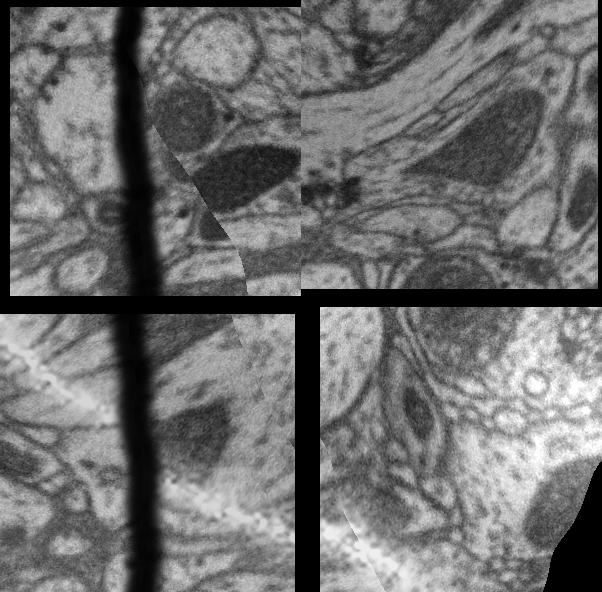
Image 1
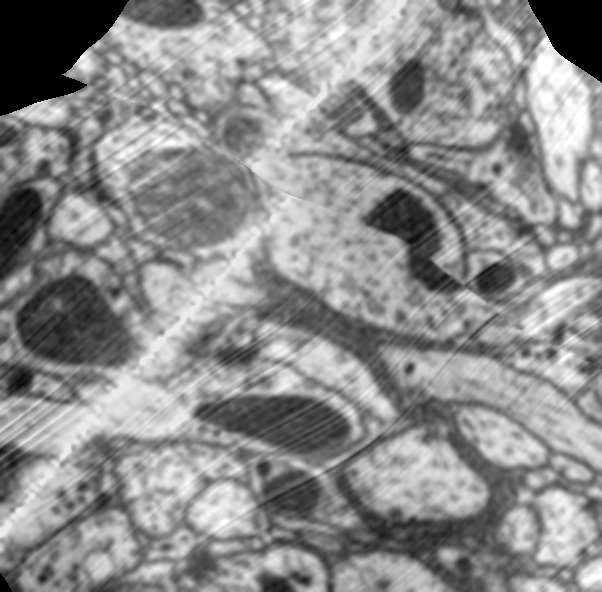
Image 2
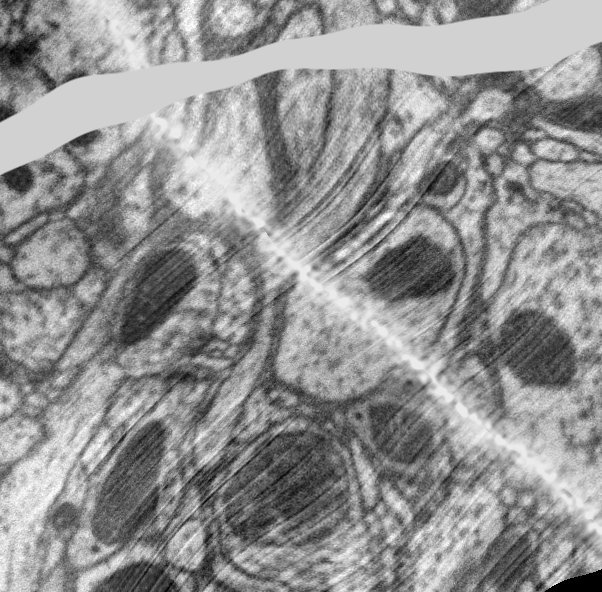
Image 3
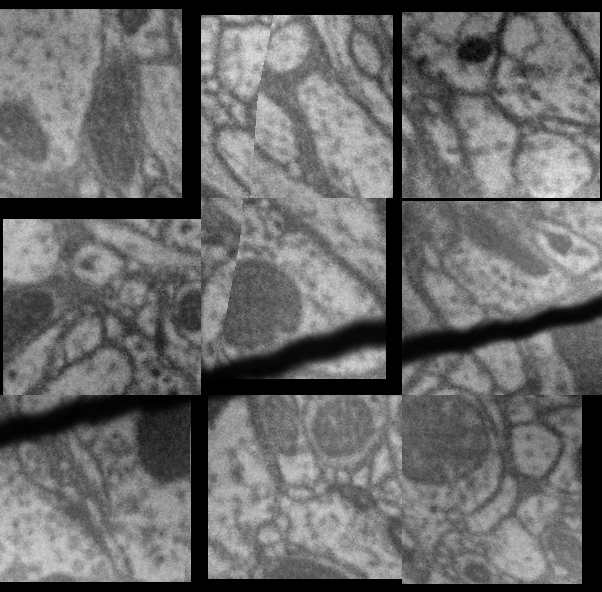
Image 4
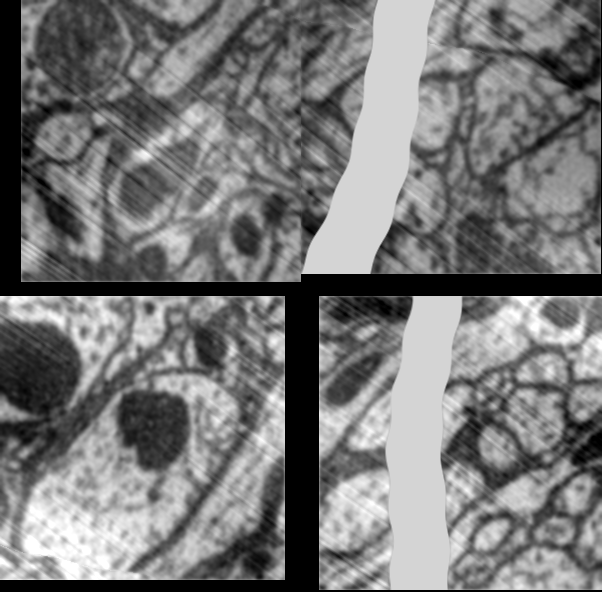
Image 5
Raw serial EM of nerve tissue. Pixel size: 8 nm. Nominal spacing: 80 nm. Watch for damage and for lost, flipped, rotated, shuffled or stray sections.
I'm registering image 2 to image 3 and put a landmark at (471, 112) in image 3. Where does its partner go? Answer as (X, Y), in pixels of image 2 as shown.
(567, 291)

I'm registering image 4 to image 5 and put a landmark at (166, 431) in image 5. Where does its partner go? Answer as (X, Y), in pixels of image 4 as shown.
(264, 289)

